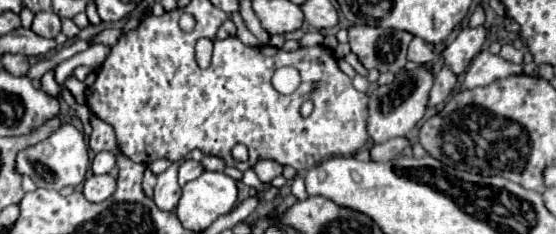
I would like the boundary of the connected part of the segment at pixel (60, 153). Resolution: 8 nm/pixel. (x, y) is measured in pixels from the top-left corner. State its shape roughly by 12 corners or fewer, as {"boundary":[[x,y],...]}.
{"boundary":[[62,123],[16,155],[38,187],[76,187],[90,167],[84,135]]}

